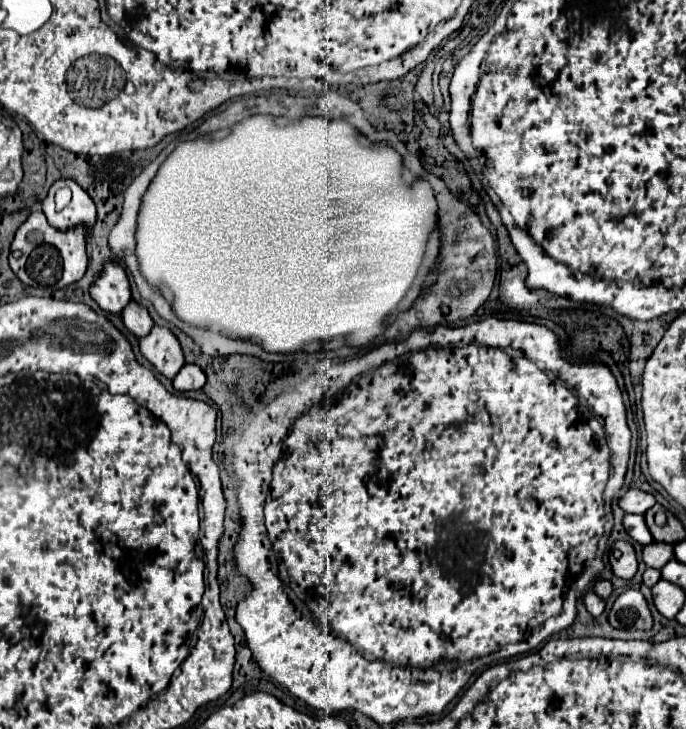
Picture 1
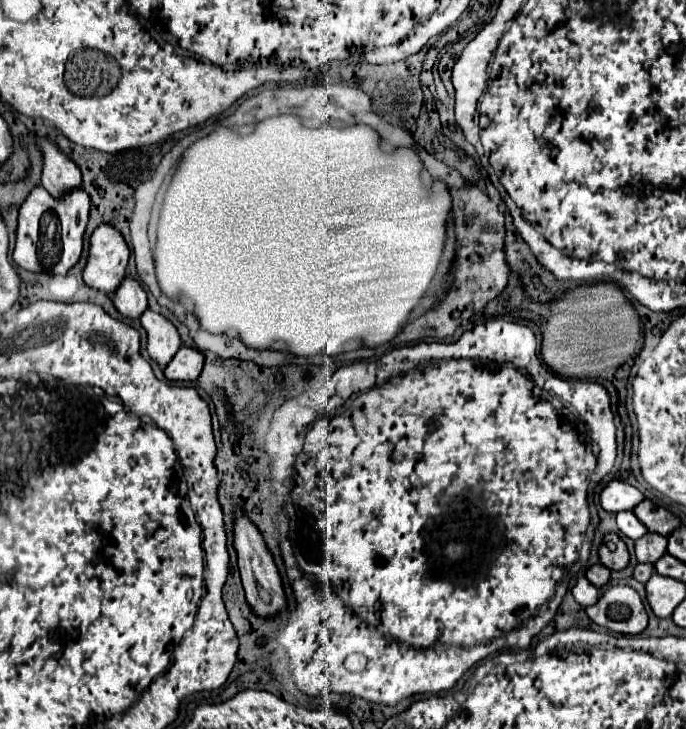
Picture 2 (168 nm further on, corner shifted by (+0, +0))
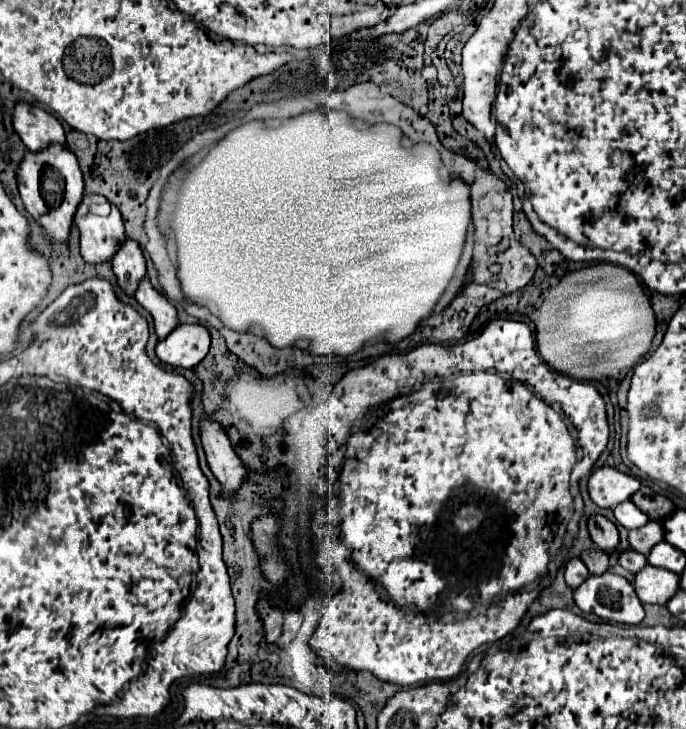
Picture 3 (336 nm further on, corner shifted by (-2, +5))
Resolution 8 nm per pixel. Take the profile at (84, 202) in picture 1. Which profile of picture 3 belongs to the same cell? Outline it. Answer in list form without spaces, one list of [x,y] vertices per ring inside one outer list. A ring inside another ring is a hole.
[[[16,101],[12,125],[30,151],[42,151],[42,147],[48,147],[50,143],[66,143],[58,119],[26,101]]]

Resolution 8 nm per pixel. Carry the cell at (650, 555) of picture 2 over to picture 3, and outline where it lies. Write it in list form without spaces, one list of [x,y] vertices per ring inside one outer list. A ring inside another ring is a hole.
[[[648,521],[644,527],[640,529],[634,529],[628,533],[628,541],[630,541],[630,547],[642,555],[648,555],[648,551],[660,543],[664,539],[664,531],[662,531],[662,525],[658,521]]]

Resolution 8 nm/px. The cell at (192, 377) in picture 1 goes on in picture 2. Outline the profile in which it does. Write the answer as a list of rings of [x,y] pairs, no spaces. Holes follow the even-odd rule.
[[[180,348],[178,354],[174,356],[174,360],[164,368],[164,374],[168,380],[176,380],[176,382],[194,382],[198,380],[200,372],[204,366],[204,356],[198,350],[192,348]]]

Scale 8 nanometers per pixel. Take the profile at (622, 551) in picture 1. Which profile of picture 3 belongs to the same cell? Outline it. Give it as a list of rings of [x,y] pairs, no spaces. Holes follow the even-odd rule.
[[[590,515],[588,517],[588,533],[592,537],[592,541],[602,549],[608,551],[614,545],[618,545],[618,529],[612,521],[608,521],[604,515]]]

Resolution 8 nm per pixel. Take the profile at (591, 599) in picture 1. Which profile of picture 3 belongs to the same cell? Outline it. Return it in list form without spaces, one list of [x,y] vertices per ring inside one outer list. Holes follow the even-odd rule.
[[[572,557],[572,559],[566,563],[564,577],[566,577],[568,587],[572,587],[572,589],[574,589],[574,587],[576,587],[576,585],[580,585],[588,575],[590,575],[590,573],[588,573],[586,565],[580,561],[580,557]]]

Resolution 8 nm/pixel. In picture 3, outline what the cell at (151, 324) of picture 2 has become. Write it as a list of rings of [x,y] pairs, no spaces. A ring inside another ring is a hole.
[[[148,277],[140,279],[134,297],[154,317],[154,327],[156,327],[158,339],[164,339],[172,331],[172,327],[178,325],[178,321],[176,321],[176,307],[172,305],[172,301],[168,297],[164,297],[162,293],[158,293],[152,287]]]

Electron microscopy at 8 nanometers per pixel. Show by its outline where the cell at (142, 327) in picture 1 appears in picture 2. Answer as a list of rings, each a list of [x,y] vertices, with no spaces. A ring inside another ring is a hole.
[[[124,280],[118,288],[118,294],[114,294],[114,306],[122,316],[138,320],[142,312],[148,310],[144,288],[136,280]]]

